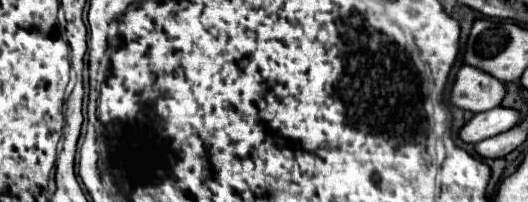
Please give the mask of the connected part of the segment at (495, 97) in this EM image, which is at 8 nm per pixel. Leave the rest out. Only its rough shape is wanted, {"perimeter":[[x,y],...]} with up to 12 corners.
{"perimeter":[[475,66],[457,72],[451,102],[475,114],[497,108],[507,84]]}

